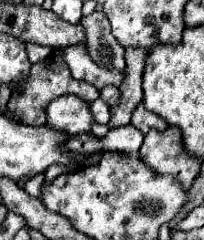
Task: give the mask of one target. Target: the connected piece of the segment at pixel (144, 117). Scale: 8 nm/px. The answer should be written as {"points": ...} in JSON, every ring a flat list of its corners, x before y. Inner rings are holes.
{"points":[[142,104,134,110,134,114,132,114,132,126,136,126,142,134,148,134,148,130,154,126,156,130,166,130,168,128,168,124,166,124,166,120,164,118,160,118,160,116,156,116,154,112,148,112]]}

